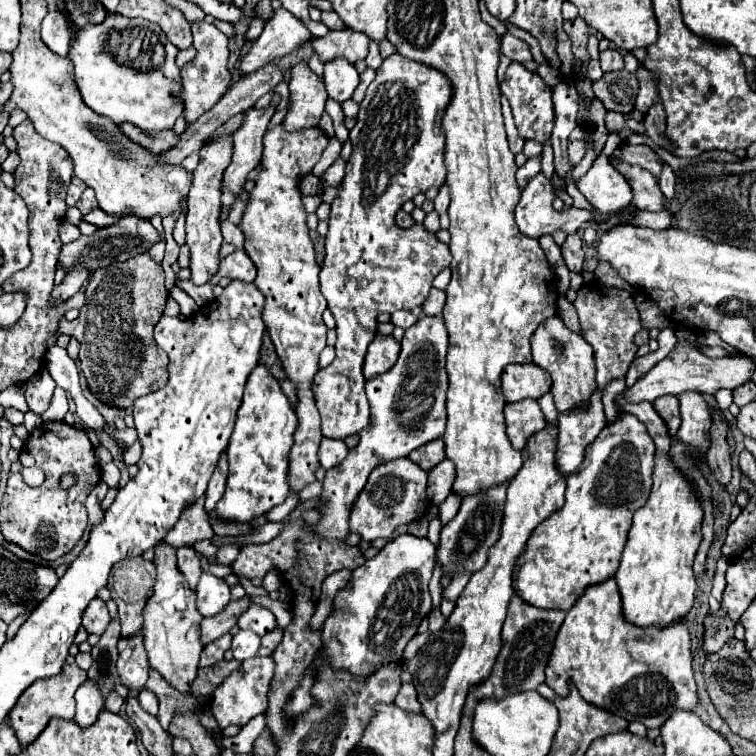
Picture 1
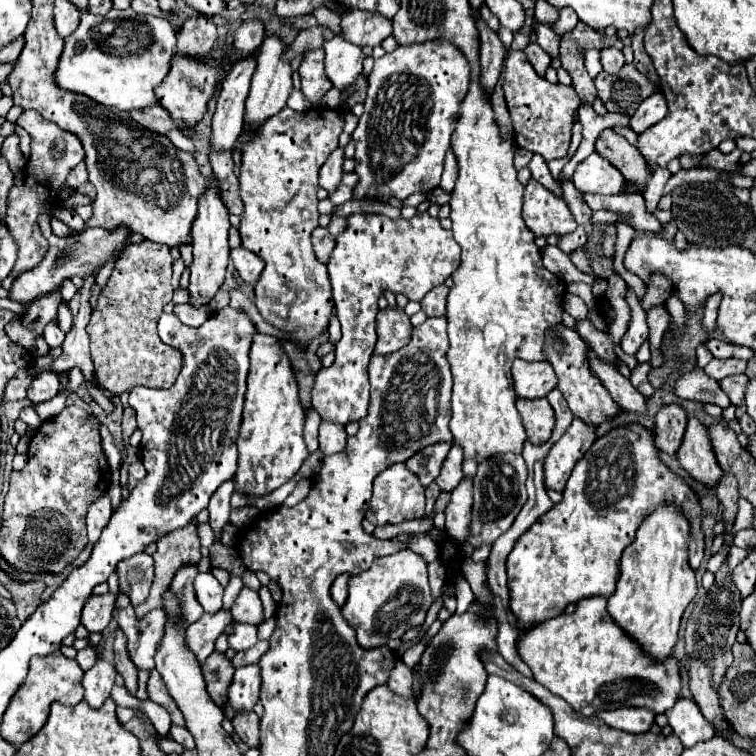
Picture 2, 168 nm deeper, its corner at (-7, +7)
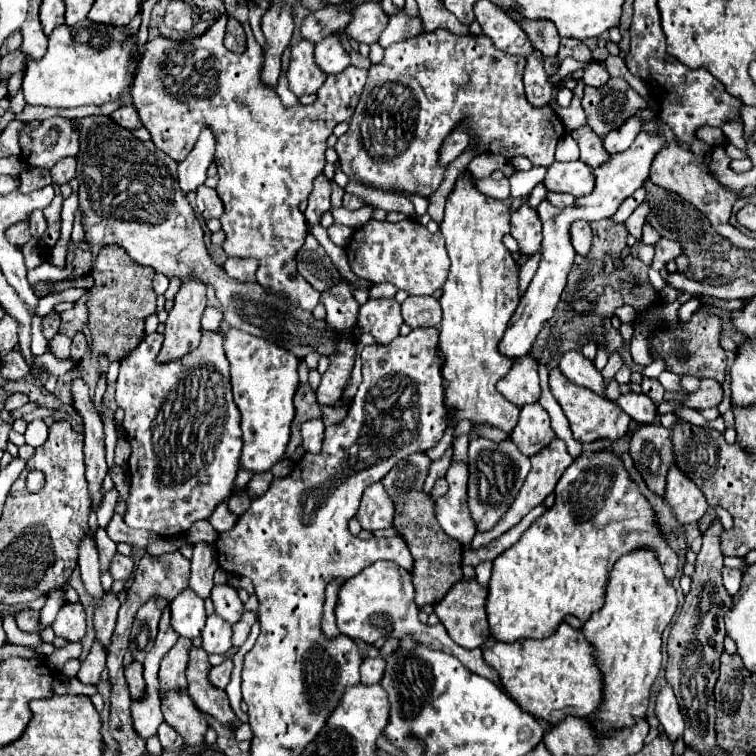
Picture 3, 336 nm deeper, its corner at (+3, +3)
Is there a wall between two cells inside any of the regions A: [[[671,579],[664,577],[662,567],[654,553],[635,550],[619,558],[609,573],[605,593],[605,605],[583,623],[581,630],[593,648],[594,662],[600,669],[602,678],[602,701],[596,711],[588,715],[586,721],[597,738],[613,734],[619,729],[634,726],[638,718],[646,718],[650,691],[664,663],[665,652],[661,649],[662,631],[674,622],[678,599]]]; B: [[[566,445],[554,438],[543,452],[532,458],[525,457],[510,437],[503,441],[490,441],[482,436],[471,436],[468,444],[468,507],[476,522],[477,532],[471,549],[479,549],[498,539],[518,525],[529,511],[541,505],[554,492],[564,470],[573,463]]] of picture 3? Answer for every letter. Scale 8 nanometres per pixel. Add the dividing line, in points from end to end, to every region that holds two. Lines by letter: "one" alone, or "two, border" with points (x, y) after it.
A: one
B: two, border (531, 458), (530, 467), (525, 479), (507, 510), (491, 528), (477, 532)

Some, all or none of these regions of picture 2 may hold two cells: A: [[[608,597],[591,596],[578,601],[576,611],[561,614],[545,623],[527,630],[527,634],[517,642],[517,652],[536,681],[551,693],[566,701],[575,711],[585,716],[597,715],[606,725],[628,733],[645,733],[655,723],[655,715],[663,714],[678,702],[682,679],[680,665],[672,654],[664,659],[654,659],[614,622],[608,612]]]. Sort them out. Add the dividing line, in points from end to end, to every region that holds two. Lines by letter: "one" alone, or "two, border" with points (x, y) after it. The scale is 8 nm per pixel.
A: two, border (596, 714), (602, 710), (619, 709), (628, 706), (643, 707), (655, 714)

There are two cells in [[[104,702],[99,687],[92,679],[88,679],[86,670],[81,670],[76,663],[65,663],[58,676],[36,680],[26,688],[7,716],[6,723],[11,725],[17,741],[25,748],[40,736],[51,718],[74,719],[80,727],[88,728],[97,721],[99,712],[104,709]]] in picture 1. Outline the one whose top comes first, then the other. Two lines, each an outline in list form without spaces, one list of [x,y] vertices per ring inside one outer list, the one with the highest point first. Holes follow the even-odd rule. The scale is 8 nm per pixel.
[[[65,663],[58,676],[36,680],[34,684],[31,684],[31,687],[26,688],[22,696],[19,696],[18,703],[15,703],[14,708],[10,711],[10,715],[6,718],[6,723],[11,725],[22,748],[29,746],[40,736],[51,718],[74,719],[76,713],[74,694],[85,680],[88,680],[86,670],[81,670],[76,663],[70,665]]]
[[[92,679],[85,680],[85,682],[77,688],[74,698],[76,700],[74,720],[80,727],[88,728],[97,721],[99,712],[104,709],[105,698]]]

